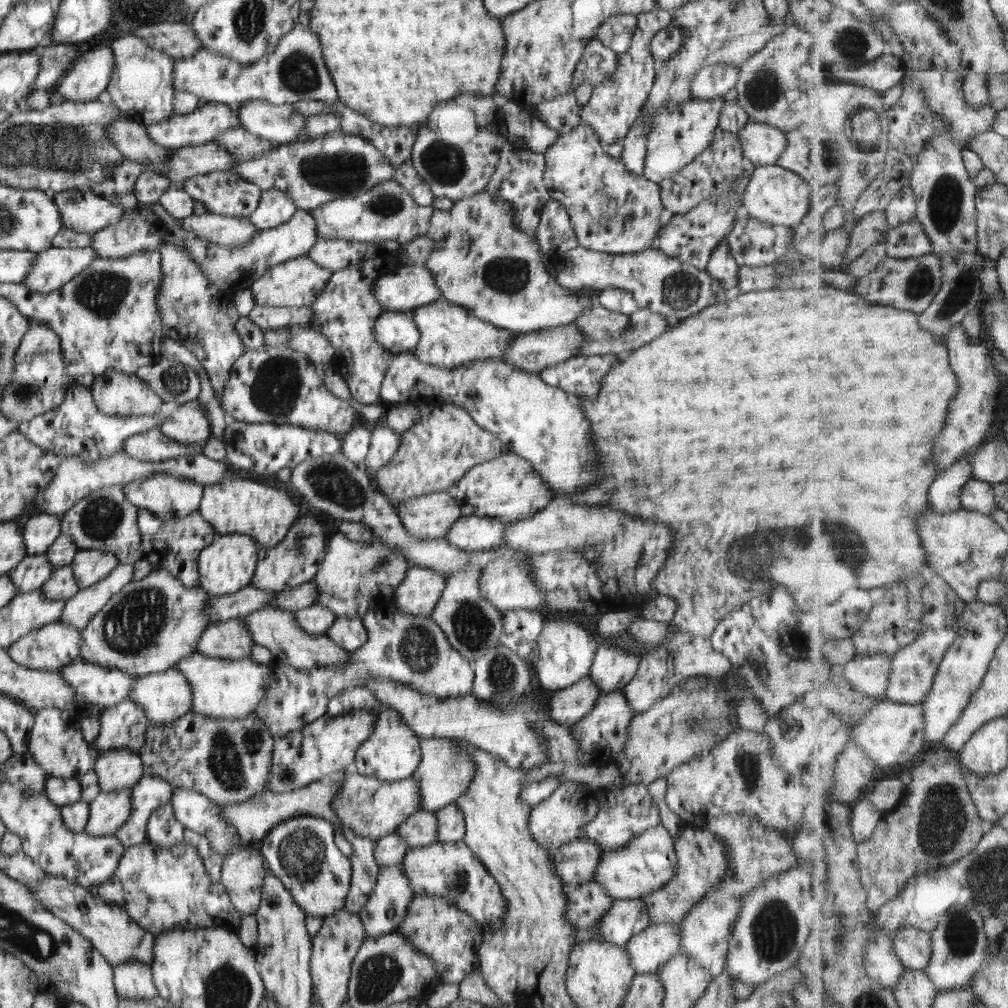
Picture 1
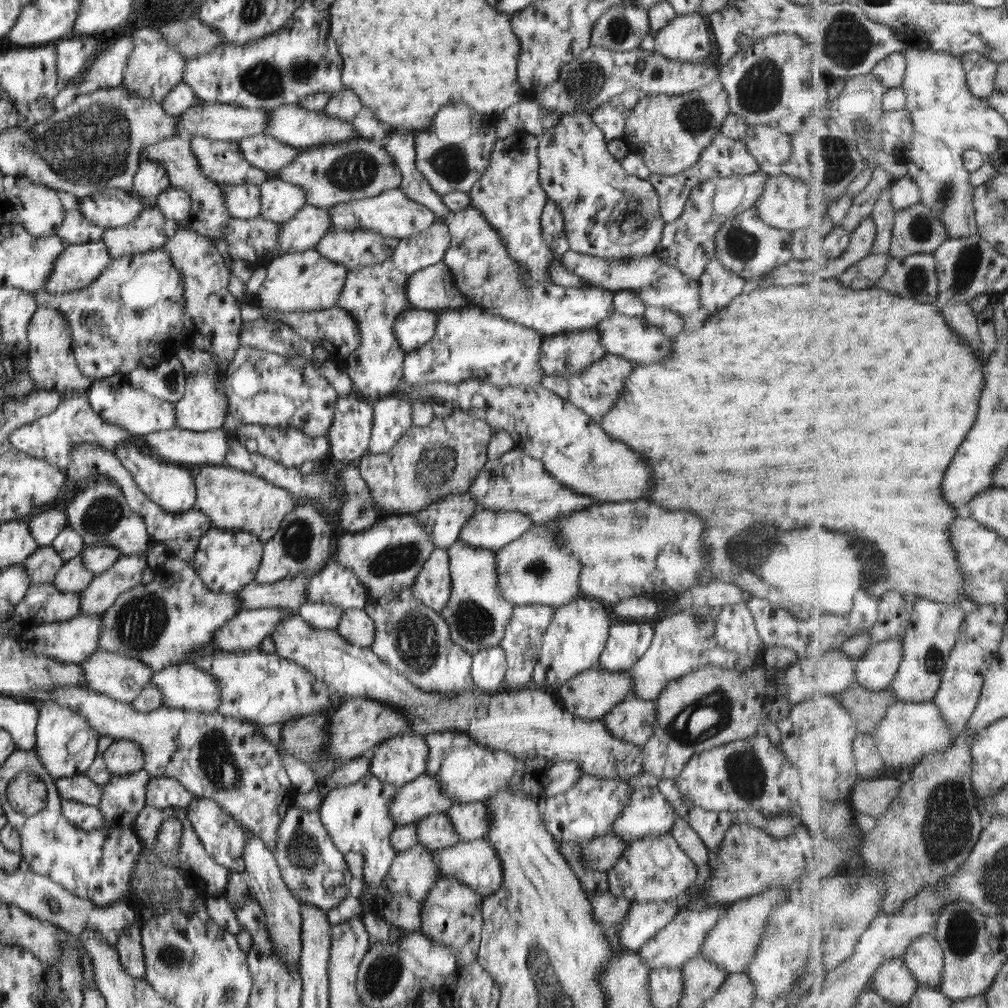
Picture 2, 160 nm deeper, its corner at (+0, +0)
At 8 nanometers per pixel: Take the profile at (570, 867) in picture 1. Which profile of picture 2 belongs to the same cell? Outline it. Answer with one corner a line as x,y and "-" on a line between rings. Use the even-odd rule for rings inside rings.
611,832
582,843
581,859
589,869
608,871
618,862
627,845
622,837

